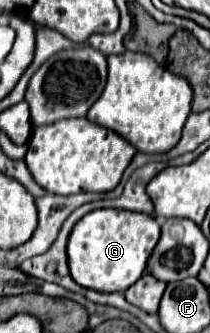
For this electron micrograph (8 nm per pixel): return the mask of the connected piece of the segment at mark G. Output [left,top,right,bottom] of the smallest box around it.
[68,210,160,292]

